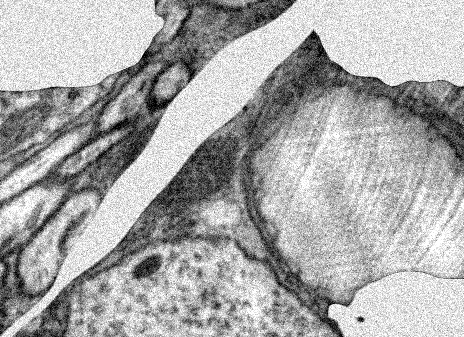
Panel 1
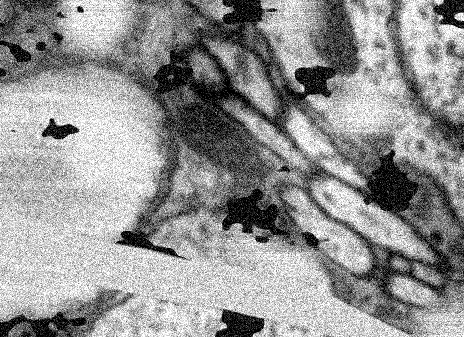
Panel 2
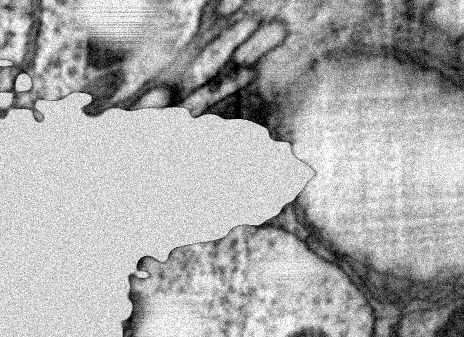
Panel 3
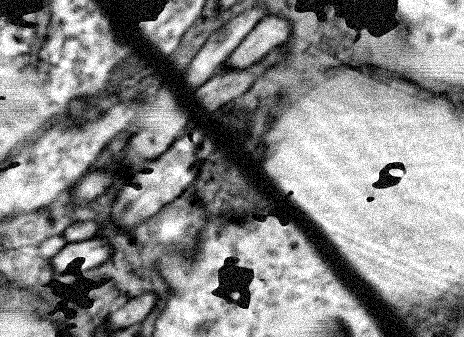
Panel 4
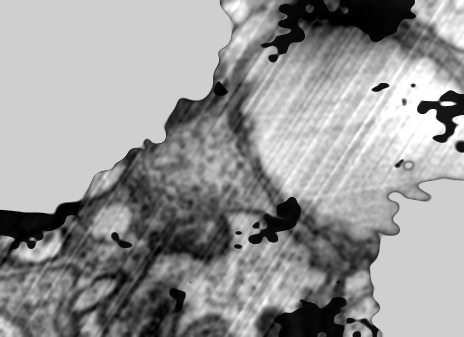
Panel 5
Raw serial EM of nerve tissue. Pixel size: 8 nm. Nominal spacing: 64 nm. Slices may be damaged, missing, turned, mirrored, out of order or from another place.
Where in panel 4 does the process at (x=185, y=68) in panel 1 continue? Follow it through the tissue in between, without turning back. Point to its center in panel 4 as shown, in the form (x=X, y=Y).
(x=271, y=32)

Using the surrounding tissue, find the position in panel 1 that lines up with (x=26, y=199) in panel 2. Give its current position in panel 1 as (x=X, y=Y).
(x=397, y=233)

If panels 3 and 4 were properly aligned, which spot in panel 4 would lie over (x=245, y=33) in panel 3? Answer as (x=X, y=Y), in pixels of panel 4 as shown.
(x=234, y=42)

